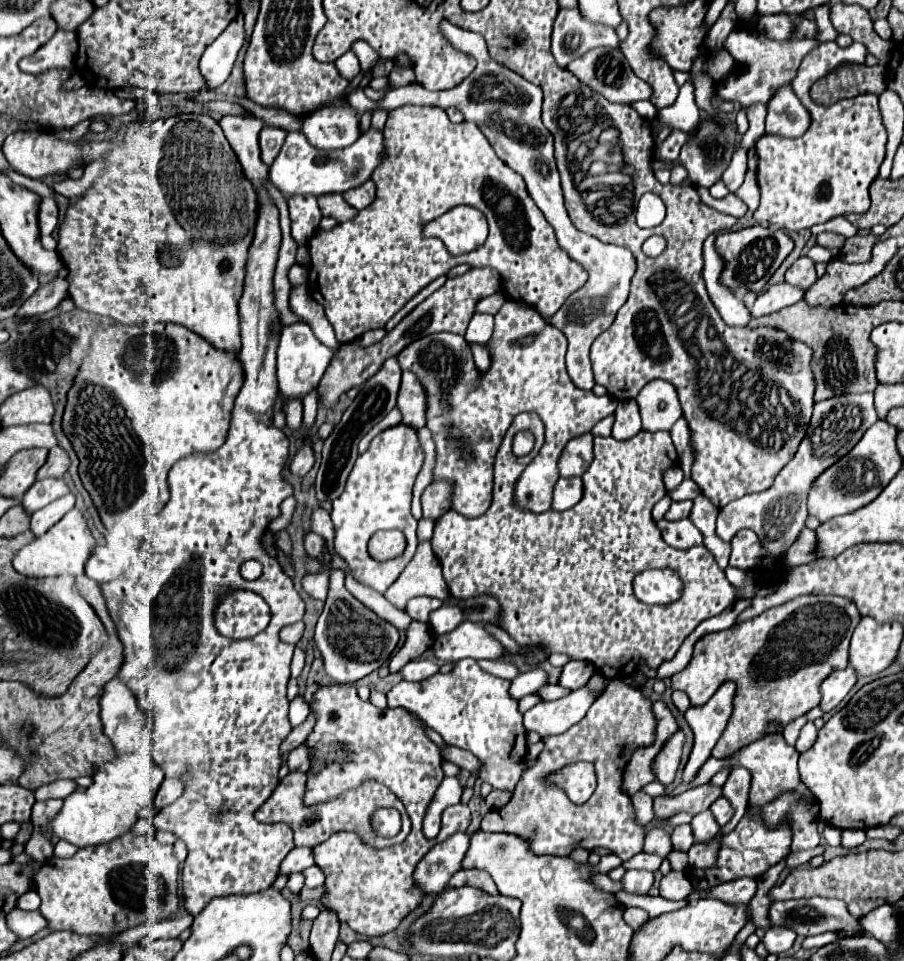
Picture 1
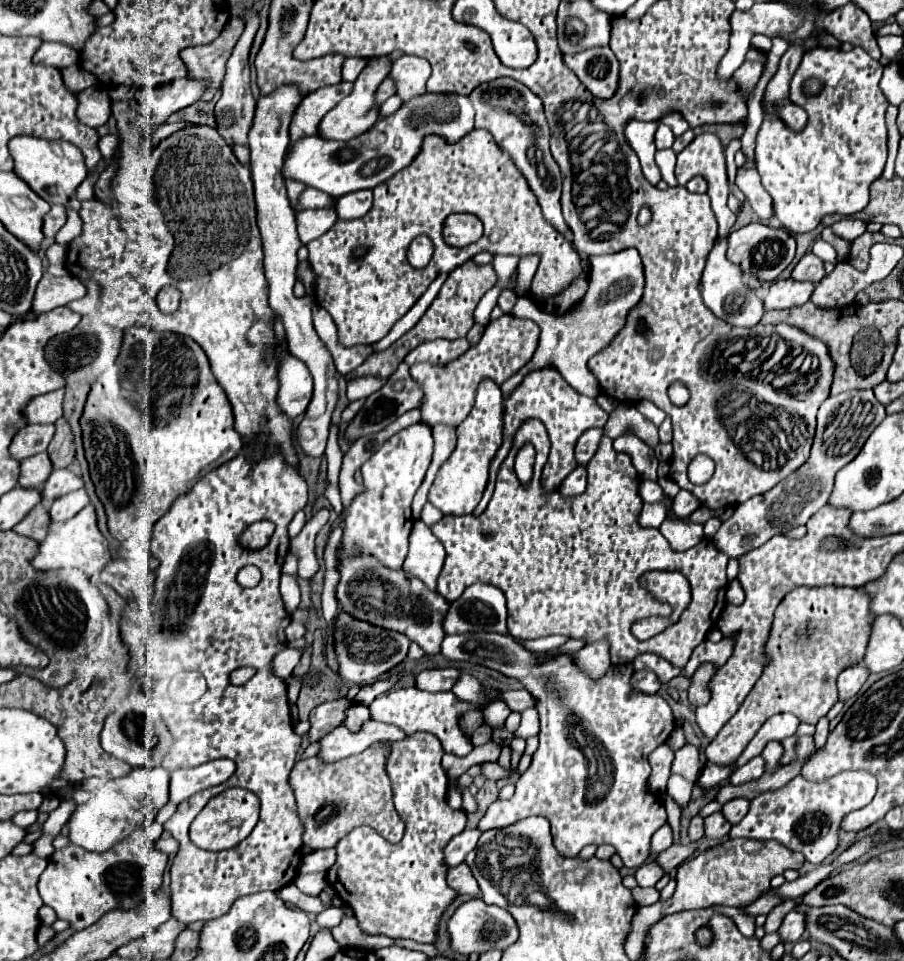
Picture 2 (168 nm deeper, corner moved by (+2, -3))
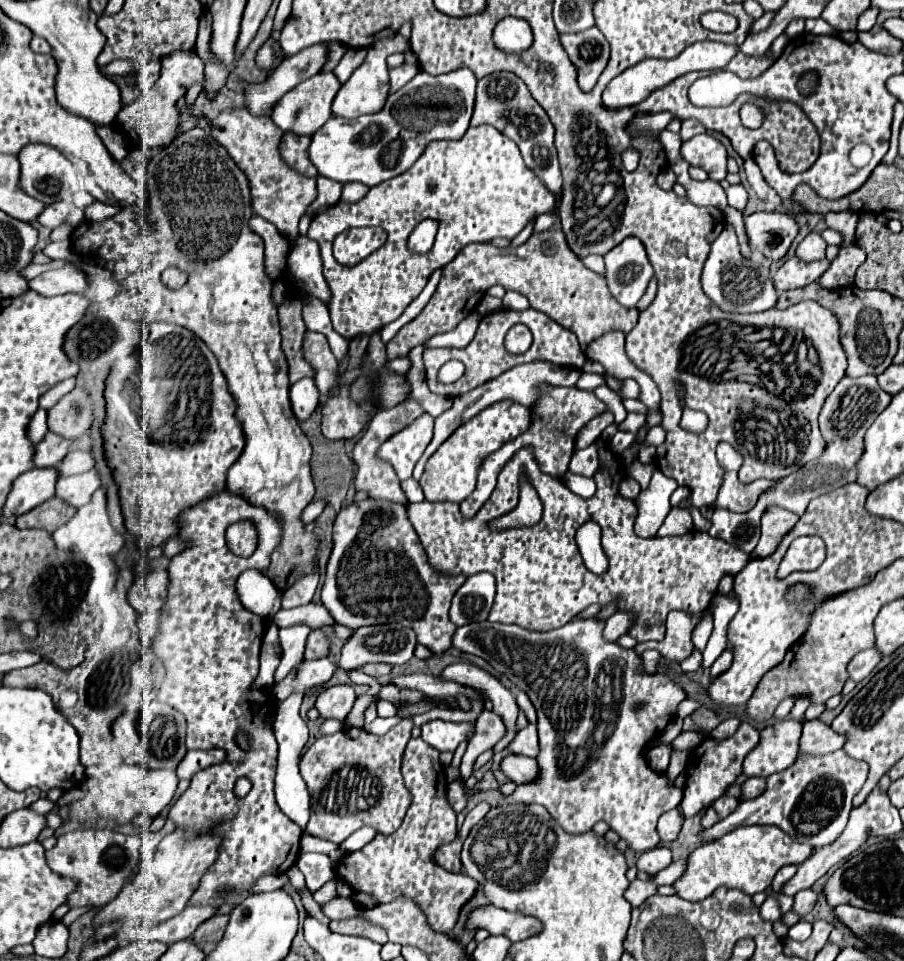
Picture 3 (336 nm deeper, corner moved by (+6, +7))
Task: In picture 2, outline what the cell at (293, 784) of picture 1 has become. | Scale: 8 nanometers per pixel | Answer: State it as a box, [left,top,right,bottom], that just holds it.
[289,744,405,850]

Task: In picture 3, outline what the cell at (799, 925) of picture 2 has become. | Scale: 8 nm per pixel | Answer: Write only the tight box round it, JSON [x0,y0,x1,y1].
[793,890,817,918]

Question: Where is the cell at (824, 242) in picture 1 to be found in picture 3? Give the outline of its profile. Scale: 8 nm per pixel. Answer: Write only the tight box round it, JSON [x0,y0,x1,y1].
[825,212,859,246]

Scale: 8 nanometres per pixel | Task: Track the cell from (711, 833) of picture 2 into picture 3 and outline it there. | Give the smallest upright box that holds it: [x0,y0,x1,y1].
[713,796,739,818]

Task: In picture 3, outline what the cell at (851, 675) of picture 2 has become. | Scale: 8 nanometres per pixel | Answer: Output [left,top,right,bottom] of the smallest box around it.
[849,648,881,682]

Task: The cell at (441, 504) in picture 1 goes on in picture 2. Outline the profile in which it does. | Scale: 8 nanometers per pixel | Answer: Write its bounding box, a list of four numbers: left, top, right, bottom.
[429,380,503,516]

